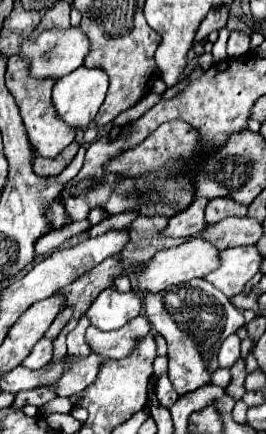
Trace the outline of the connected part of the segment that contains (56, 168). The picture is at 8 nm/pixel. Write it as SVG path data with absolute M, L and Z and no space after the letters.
M74 141L74 143L70 143L70 147L66 149L66 151L62 151L62 155L60 157L56 157L56 159L42 159L42 157L34 157L34 161L32 161L32 165L34 165L34 171L40 175L40 177L48 177L48 175L58 175L64 167L68 167L70 165L70 161L74 159L74 155L76 155L76 151L78 151L78 143Z

